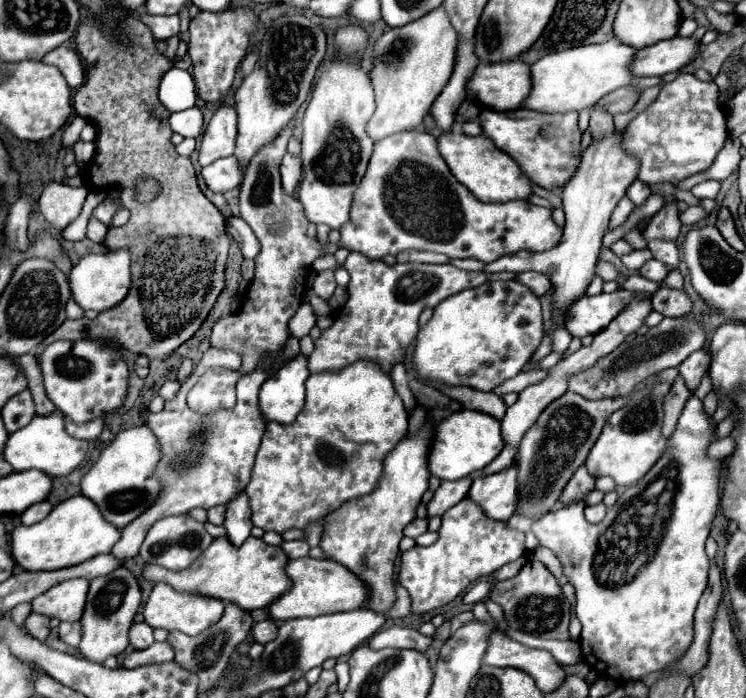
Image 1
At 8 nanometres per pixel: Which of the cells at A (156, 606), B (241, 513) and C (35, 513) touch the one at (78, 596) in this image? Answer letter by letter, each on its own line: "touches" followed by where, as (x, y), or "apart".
A: apart
B: apart
C: apart

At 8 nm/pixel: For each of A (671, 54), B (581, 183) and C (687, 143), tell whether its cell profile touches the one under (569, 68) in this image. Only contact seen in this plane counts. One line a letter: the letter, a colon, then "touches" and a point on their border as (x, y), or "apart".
A: touches (629, 65)
B: apart
C: apart

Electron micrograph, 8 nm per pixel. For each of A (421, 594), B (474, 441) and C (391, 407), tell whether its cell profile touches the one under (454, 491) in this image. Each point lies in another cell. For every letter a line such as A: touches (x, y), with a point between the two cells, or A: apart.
A: touches (453, 505)
B: touches (455, 479)
C: apart

